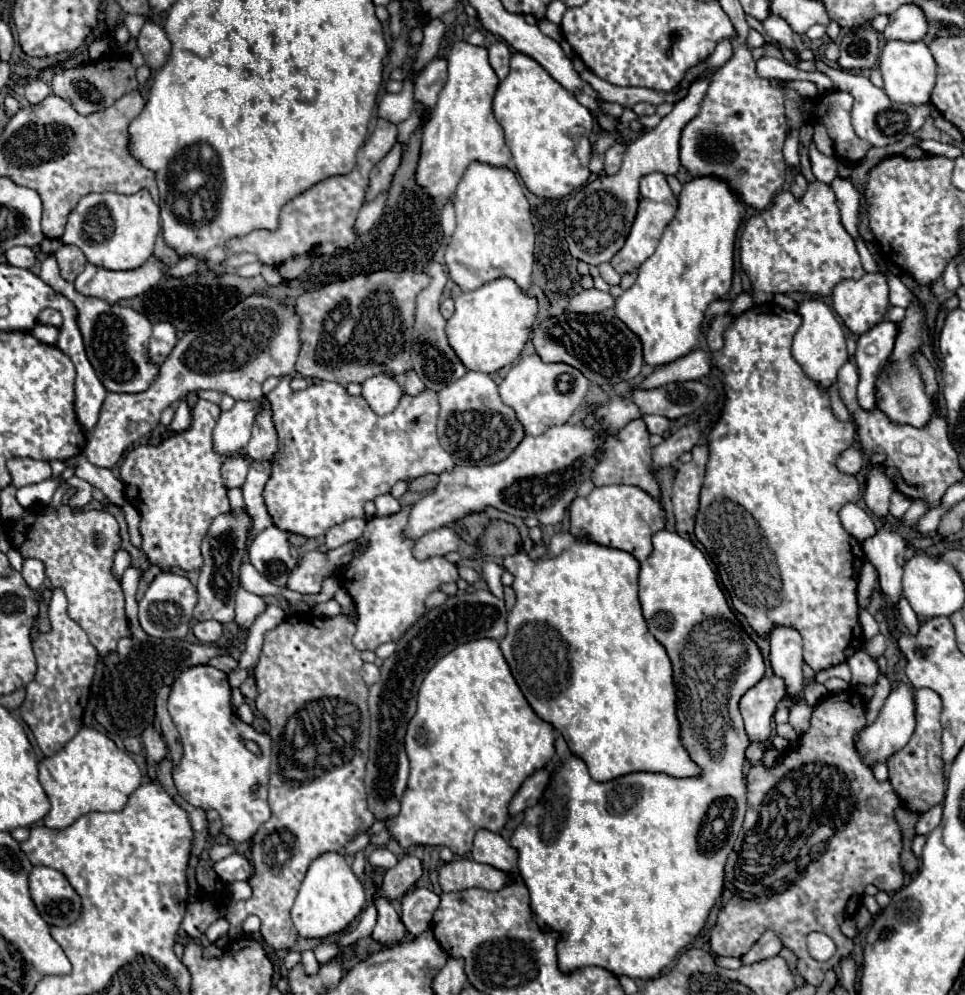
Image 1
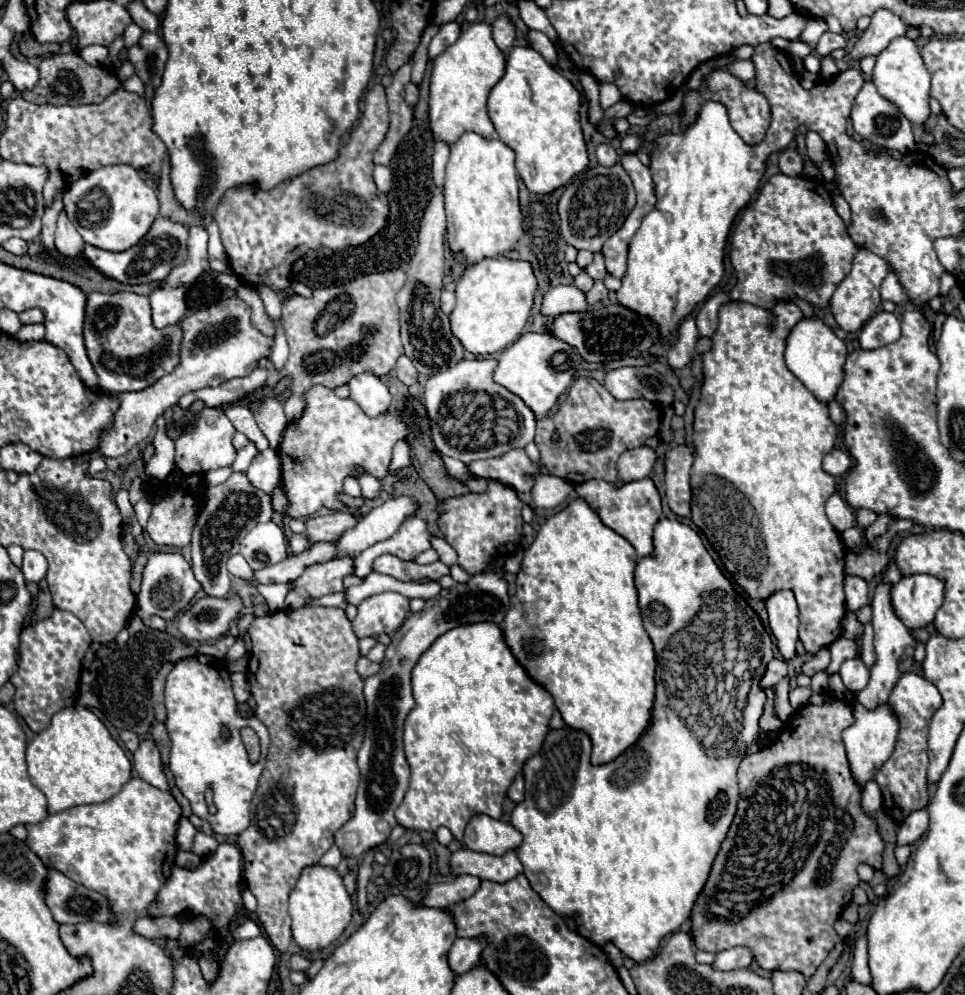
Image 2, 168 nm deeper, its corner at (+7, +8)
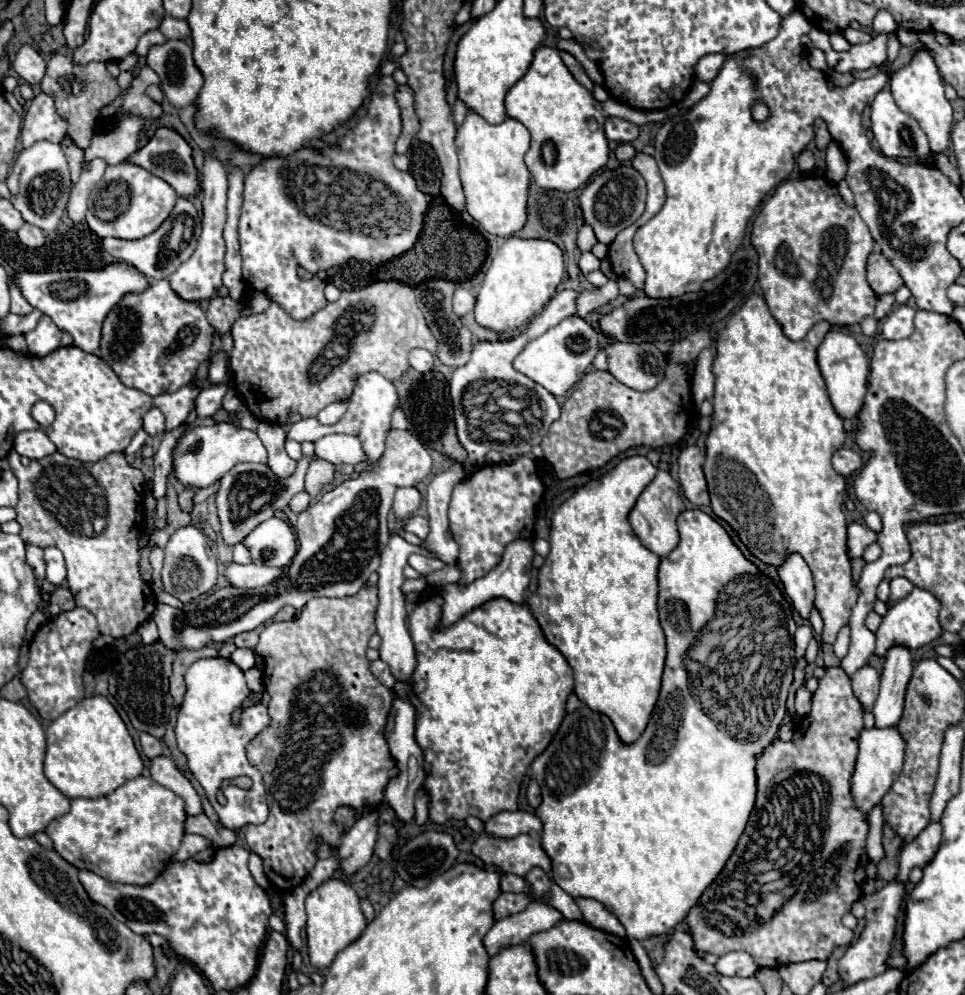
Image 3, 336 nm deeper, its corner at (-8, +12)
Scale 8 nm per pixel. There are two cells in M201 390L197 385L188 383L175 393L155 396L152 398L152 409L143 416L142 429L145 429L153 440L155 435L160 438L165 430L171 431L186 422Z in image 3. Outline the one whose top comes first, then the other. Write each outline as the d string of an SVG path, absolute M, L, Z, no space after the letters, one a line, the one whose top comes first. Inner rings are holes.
M188 383L175 393L161 393L152 398L153 406L164 415L166 431L171 431L186 422L201 390L197 385Z
M152 406L152 409L143 416L143 427L153 440L155 435L160 438L163 432L166 430L166 422L163 413L157 409L157 407Z

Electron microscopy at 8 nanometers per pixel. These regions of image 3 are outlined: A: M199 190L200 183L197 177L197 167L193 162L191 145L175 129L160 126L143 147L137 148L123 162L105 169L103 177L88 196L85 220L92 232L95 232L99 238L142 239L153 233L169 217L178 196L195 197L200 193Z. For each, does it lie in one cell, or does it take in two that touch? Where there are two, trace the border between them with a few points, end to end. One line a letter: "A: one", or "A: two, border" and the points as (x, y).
A: two, border (124, 161), (138, 164), (159, 176), (178, 195)

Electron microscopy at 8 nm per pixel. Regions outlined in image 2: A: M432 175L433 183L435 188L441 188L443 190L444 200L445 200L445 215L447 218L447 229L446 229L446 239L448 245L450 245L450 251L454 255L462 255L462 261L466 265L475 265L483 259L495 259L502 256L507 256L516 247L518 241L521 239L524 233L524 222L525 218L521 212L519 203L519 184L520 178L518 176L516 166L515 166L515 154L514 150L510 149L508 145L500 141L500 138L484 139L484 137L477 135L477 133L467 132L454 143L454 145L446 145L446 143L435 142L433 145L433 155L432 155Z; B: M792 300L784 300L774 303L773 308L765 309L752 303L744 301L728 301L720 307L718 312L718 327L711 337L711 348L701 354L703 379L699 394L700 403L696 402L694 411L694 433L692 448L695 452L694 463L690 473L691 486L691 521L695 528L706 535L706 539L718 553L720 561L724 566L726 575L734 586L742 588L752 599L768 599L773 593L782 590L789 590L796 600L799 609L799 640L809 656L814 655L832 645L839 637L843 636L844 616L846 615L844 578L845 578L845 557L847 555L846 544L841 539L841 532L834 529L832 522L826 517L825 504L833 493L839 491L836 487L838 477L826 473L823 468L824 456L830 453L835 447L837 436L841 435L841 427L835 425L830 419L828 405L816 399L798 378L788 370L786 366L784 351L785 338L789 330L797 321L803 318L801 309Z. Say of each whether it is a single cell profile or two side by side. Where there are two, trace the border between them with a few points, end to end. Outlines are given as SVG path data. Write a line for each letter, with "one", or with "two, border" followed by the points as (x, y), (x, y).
A: two, border (449, 146), (445, 168), (442, 189)
B: one

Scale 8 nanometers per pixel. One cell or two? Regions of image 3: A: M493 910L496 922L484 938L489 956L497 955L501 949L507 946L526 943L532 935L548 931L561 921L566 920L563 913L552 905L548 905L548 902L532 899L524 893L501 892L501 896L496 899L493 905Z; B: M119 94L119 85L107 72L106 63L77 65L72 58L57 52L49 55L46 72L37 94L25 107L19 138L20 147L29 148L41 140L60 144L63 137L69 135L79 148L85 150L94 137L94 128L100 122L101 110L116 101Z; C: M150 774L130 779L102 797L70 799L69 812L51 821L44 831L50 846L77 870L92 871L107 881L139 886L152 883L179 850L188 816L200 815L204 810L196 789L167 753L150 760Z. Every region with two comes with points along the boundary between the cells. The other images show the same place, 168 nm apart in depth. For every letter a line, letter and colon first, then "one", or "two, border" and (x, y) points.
A: two, border (533, 899), (523, 910), (496, 920)
B: two, border (38, 91), (44, 92), (52, 99), (57, 113), (66, 123), (66, 134)
C: two, border (150, 777), (163, 787), (174, 792), (183, 801), (184, 812), (187, 816)

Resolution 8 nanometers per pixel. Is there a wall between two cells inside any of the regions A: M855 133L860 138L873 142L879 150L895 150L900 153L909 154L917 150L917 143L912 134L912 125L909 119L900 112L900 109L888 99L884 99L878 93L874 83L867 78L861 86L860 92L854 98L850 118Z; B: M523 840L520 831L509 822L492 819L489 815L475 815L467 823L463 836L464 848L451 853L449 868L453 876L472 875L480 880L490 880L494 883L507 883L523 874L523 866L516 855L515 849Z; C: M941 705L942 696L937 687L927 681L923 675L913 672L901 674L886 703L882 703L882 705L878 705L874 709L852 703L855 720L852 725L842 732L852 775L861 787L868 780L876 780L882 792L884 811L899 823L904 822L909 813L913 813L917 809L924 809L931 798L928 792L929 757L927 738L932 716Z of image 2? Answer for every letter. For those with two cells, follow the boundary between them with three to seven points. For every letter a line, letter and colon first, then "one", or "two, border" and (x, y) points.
A: one
B: two, border (464, 847), (497, 856), (512, 849), (514, 850)
C: two, border (887, 701), (896, 715), (899, 729), (893, 749), (875, 772), (875, 778)

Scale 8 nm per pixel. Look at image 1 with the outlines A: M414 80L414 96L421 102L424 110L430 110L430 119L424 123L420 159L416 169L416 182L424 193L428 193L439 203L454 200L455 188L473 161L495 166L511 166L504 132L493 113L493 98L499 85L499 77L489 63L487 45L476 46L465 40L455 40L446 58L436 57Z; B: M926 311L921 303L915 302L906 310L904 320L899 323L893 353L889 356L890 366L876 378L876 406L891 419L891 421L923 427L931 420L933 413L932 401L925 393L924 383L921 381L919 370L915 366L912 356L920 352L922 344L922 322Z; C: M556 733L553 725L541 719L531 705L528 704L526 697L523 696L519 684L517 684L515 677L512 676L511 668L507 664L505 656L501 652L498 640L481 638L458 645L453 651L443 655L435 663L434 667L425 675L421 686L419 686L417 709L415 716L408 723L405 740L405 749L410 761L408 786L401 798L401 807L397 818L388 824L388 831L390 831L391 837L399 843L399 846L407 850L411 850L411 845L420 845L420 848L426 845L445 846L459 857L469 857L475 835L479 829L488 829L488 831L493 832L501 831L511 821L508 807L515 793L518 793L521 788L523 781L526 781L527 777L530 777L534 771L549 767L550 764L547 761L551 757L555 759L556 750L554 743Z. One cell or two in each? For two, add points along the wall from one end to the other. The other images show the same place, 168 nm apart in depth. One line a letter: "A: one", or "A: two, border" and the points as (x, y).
A: two, border (446, 58), (446, 79), (438, 92), (432, 110)
B: one
C: one

